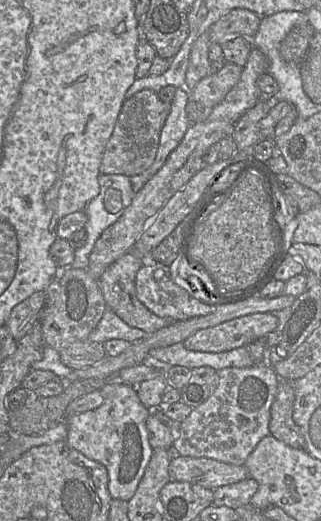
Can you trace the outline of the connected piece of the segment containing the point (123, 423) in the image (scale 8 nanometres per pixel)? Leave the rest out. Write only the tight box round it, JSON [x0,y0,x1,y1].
[64,382,153,502]

